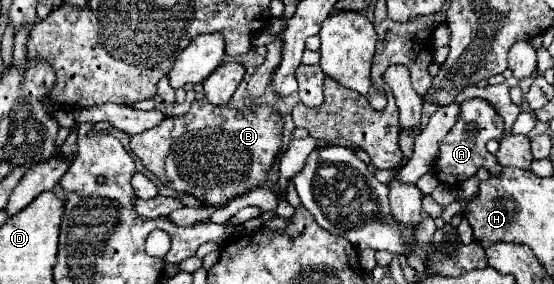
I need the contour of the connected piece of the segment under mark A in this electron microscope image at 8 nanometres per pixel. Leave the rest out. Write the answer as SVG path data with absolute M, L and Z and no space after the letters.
M468 98L460 104L460 116L454 124L454 128L448 132L444 142L440 144L440 154L434 166L434 174L442 184L462 184L470 176L478 172L478 168L488 168L490 174L500 172L500 164L496 162L496 156L492 156L486 150L486 142L492 138L502 138L504 132L504 120L502 116L490 106L490 102L482 98Z

